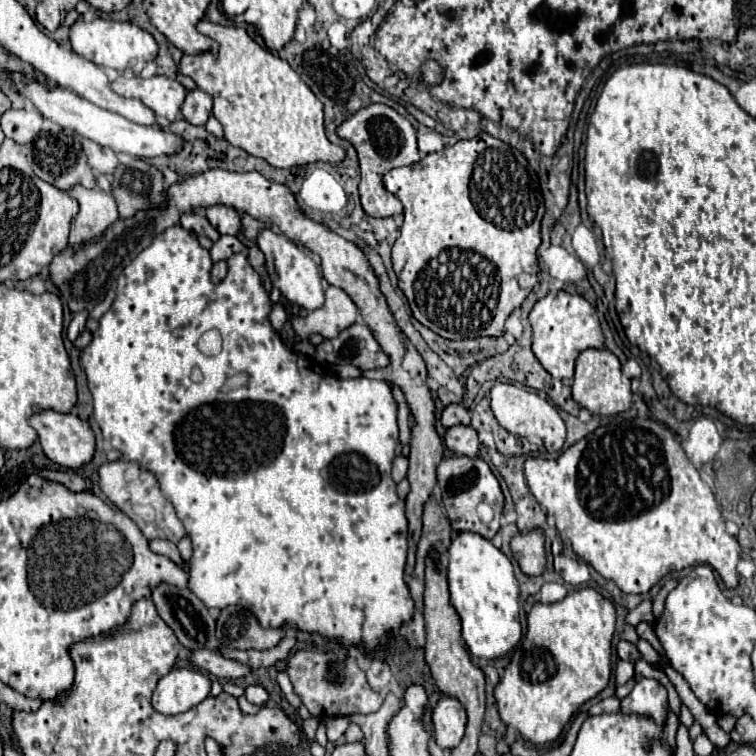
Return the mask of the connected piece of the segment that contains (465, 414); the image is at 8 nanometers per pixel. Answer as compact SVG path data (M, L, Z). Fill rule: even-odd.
M448 405L442 411L440 417L444 427L454 427L454 425L470 425L470 411L464 405Z

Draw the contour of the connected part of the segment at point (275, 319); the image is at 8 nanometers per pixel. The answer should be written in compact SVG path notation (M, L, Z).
M281 304L274 306L270 312L269 319L272 327L280 332L288 319L284 306Z

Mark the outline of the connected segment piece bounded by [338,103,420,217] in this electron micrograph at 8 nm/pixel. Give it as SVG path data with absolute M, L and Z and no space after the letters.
M372 103L370 107L364 107L362 111L356 111L346 123L338 125L338 137L348 139L360 161L360 201L362 209L370 217L394 217L402 213L402 203L398 197L394 197L382 183L382 177L386 171L402 165L412 165L420 161L418 147L416 147L416 129L414 125L402 117L398 111L394 111L388 105Z

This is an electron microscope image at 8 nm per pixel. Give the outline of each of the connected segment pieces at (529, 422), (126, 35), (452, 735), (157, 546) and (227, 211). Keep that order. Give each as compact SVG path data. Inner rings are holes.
M496 383L490 391L490 405L492 405L494 417L498 419L498 423L504 429L508 429L510 433L526 437L530 443L542 445L550 453L556 453L562 449L564 439L566 439L566 427L564 427L562 417L556 411L556 407L552 403L548 403L546 399L542 399L536 393L530 393L522 387L516 387L512 383Z
M96 17L94 21L78 19L70 27L70 43L78 55L82 55L84 59L88 59L92 63L98 63L100 67L112 67L120 73L130 69L136 75L142 71L142 67L148 61L154 61L156 53L158 53L158 43L154 41L154 37L148 31L140 29L134 23L118 23L118 21L110 21L110 19L102 19L102 17Z
M442 697L432 709L432 729L436 745L452 749L462 741L466 729L466 711L454 697Z
M152 539L152 541L150 541L150 549L152 549L154 553L166 555L166 557L172 559L174 563L182 563L176 543L172 543L172 541L168 541L168 539Z
M222 205L210 207L206 209L206 217L220 235L240 235L242 233L240 213L232 207L222 207Z

